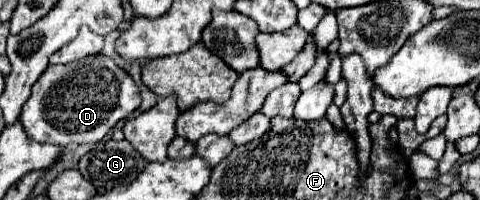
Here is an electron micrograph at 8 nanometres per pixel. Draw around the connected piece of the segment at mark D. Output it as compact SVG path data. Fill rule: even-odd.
M93 55L85 61L67 65L49 65L35 81L31 97L21 109L19 121L25 133L39 143L61 147L99 143L121 119L127 119L141 105L139 89L125 69L105 55Z

